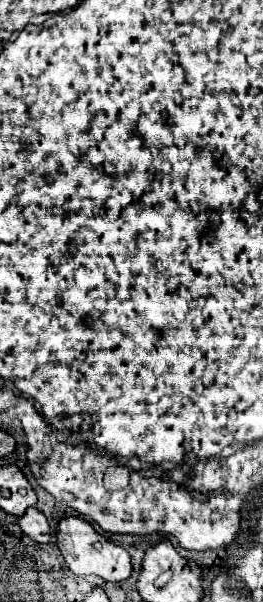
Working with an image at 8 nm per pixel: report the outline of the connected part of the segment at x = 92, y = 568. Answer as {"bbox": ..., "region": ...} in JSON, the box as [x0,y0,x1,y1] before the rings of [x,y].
{"bbox":[57,517,131,583],"region":[[[65,517],[57,523],[57,547],[67,563],[67,567],[75,573],[75,575],[97,575],[105,581],[111,583],[121,583],[131,575],[131,557],[129,553],[119,547],[113,545],[111,541],[107,541],[103,535],[99,535],[85,519],[81,517]]]}

